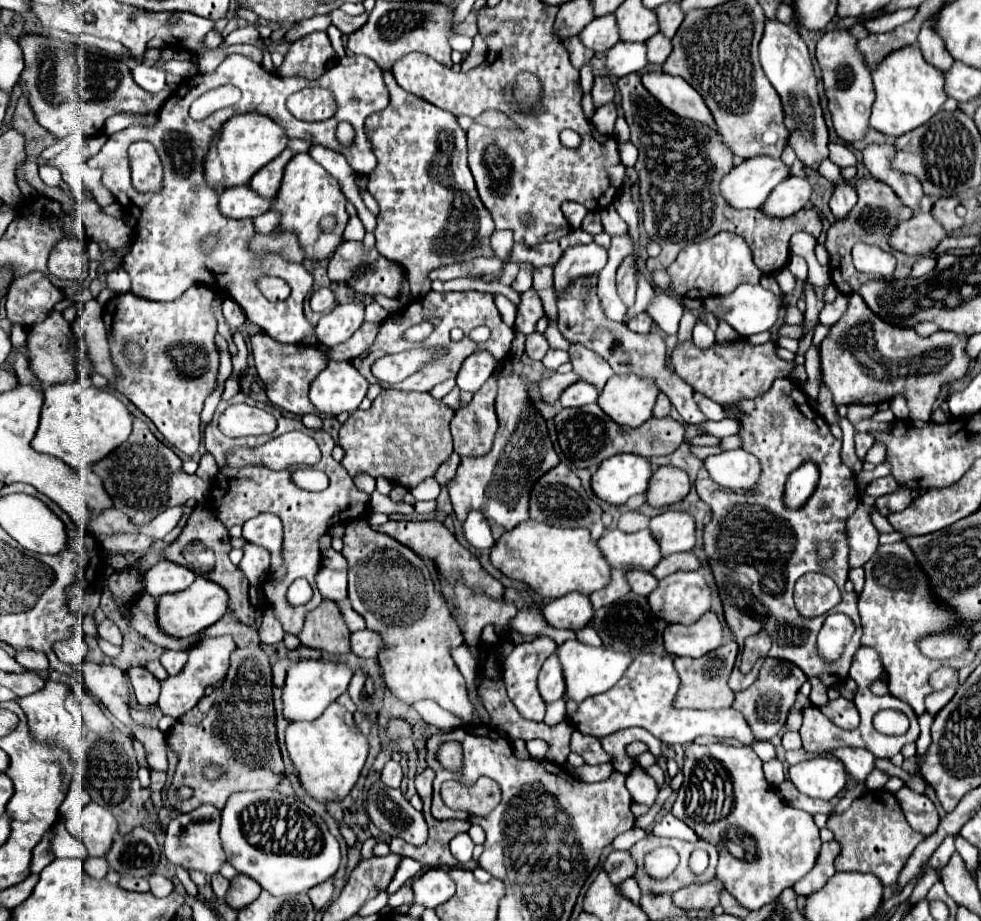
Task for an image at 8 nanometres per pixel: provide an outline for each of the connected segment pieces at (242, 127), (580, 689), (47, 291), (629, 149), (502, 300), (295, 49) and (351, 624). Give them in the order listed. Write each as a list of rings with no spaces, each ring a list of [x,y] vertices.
[[[258,114],[232,116],[210,142],[208,154],[204,156],[204,180],[210,188],[218,192],[232,186],[248,184],[250,178],[262,166],[266,166],[286,148],[286,142],[288,136],[284,134],[284,128],[268,116],[258,116]]]
[[[568,640],[560,646],[556,646],[556,656],[558,656],[562,672],[564,672],[566,696],[576,702],[582,702],[588,696],[596,696],[596,694],[610,690],[616,684],[616,680],[620,680],[624,670],[628,668],[628,662],[632,662],[632,658],[628,658],[626,654],[620,654],[616,650],[608,650],[608,648],[584,646],[578,640]]]
[[[26,274],[24,278],[16,278],[6,294],[6,318],[12,324],[20,324],[22,328],[32,328],[36,322],[42,322],[50,310],[54,308],[54,304],[58,304],[64,298],[64,294],[50,284],[48,278],[44,278],[44,274]]]
[[[632,142],[620,144],[618,150],[620,150],[620,160],[622,160],[624,166],[634,166],[634,164],[636,164],[636,160],[638,160],[638,150],[636,150],[636,146],[634,146]]]
[[[496,294],[496,306],[498,306],[498,312],[504,320],[504,324],[508,326],[514,326],[514,318],[516,318],[516,306],[502,294]]]
[[[312,32],[290,44],[286,58],[280,66],[280,74],[284,78],[302,76],[316,80],[328,70],[328,62],[334,58],[334,50],[330,46],[330,38],[326,32]]]
[[[346,602],[346,604],[340,604],[340,612],[342,612],[344,622],[346,622],[346,626],[350,628],[350,632],[356,632],[356,630],[364,630],[364,628],[366,628],[364,618],[358,616],[348,602]]]

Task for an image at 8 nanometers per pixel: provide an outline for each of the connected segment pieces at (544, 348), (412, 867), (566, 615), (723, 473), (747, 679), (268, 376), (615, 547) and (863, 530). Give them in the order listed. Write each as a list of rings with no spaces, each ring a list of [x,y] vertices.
[[[534,332],[534,334],[530,334],[530,336],[526,336],[526,354],[532,358],[532,360],[542,360],[544,358],[544,354],[548,352],[548,340],[544,338],[544,334],[538,334],[538,332]]]
[[[402,858],[402,862],[400,862],[400,866],[398,866],[398,870],[396,870],[396,876],[394,876],[394,880],[390,882],[390,886],[388,886],[388,894],[394,894],[406,880],[410,880],[410,878],[414,878],[418,872],[422,870],[422,864],[418,862],[418,860],[412,860],[412,858]]]
[[[570,592],[562,598],[552,600],[544,606],[542,614],[546,622],[554,628],[568,628],[568,630],[580,630],[584,628],[592,618],[592,604],[588,602],[588,596]]]
[[[742,448],[708,456],[704,460],[704,468],[714,482],[730,490],[752,490],[752,486],[756,486],[756,478],[760,478],[756,456]]]
[[[736,662],[736,666],[734,666],[734,670],[732,670],[732,678],[728,680],[728,686],[734,690],[734,692],[740,692],[740,690],[744,690],[744,688],[748,688],[748,684],[756,678],[756,672],[758,672],[758,668],[752,668],[748,674],[740,674],[740,670],[738,670],[738,664],[740,662]]]
[[[250,334],[252,340],[252,352],[254,352],[254,362],[258,368],[258,376],[264,382],[266,394],[272,404],[280,406],[286,412],[292,412],[296,416],[304,414],[316,414],[320,418],[332,418],[324,416],[318,410],[314,410],[312,402],[308,402],[308,386],[316,378],[320,370],[324,370],[324,354],[316,346],[296,346],[296,344],[280,344],[272,340],[268,334]]]
[[[608,530],[596,544],[612,568],[652,570],[662,558],[650,530],[638,530],[634,534]]]
[[[862,496],[860,506],[846,522],[846,534],[850,544],[850,556],[848,556],[850,568],[864,566],[864,562],[868,562],[868,558],[876,552],[876,546],[879,546],[879,532],[870,522],[870,512],[874,503],[874,498]]]

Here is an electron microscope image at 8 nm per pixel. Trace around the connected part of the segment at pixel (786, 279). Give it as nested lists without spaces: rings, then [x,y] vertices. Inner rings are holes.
[[[787,267],[776,272],[776,280],[778,280],[778,284],[780,284],[782,294],[788,294],[788,292],[794,290],[794,282],[796,282],[796,278],[792,278],[792,272],[790,272]]]

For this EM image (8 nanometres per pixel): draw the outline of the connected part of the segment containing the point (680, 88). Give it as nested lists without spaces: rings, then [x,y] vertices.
[[[648,72],[642,76],[644,88],[670,112],[692,122],[716,128],[714,116],[708,110],[704,98],[680,76],[668,76],[664,72]]]

